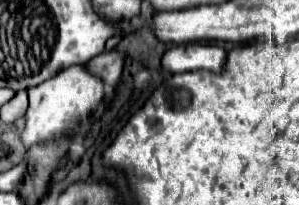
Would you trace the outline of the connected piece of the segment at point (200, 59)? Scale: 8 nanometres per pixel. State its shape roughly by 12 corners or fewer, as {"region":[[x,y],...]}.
{"region":[[181,44],[165,52],[167,72],[223,72],[221,46]]}

